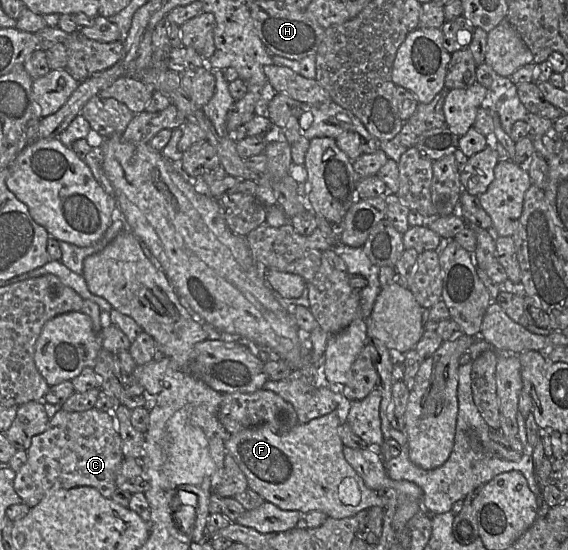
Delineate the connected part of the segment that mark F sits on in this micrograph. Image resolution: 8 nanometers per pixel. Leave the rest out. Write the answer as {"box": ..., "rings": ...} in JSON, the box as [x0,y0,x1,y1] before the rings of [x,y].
{"box":[225,410,384,519],"rings":[[[334,410],[305,424],[298,424],[287,433],[275,432],[266,424],[246,428],[229,435],[225,442],[226,452],[231,454],[247,478],[248,488],[284,511],[298,511],[303,515],[321,511],[334,519],[348,518],[374,506],[384,507],[384,499],[369,489],[363,479],[346,461],[344,445],[338,434],[338,411]]]}

